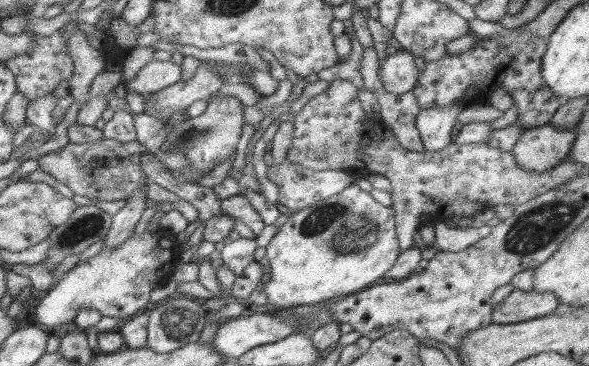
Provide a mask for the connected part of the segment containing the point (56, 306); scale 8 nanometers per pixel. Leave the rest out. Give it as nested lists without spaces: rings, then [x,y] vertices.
[[[165,228],[155,232],[131,233],[117,248],[101,249],[85,262],[77,263],[63,274],[57,285],[40,298],[35,307],[33,319],[47,331],[62,324],[73,322],[77,313],[84,308],[95,309],[102,316],[111,316],[121,321],[150,306],[149,296],[155,288],[163,288],[180,262],[183,248],[173,240],[173,233]]]

